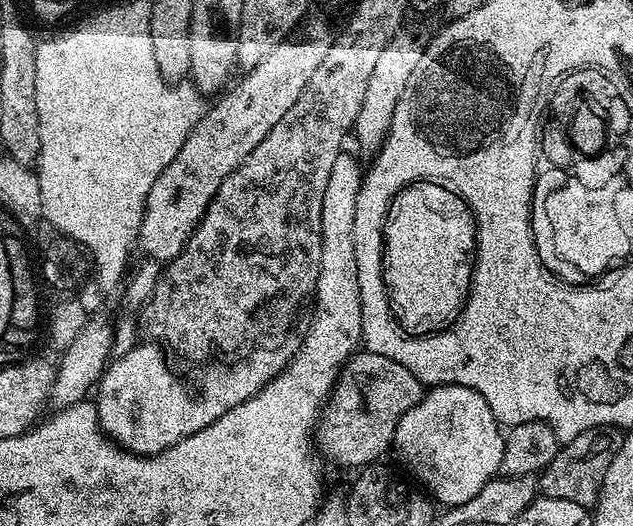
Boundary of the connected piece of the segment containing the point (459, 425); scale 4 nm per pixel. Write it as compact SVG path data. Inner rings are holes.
M462 385L432 386L419 399L419 403L415 403L415 407L411 407L411 411L399 419L392 444L395 453L397 449L398 455L405 460L406 467L422 481L420 484L427 490L428 496L441 507L462 505L467 503L467 499L475 499L487 482L500 474L504 446L505 433L502 426L498 425L491 407L487 407L487 399L483 399L483 395L479 395L479 391L472 387Z

